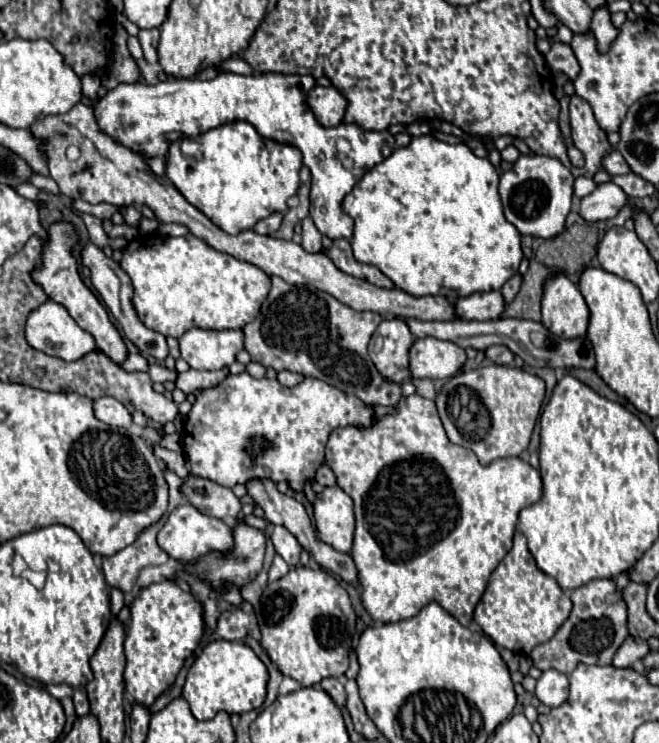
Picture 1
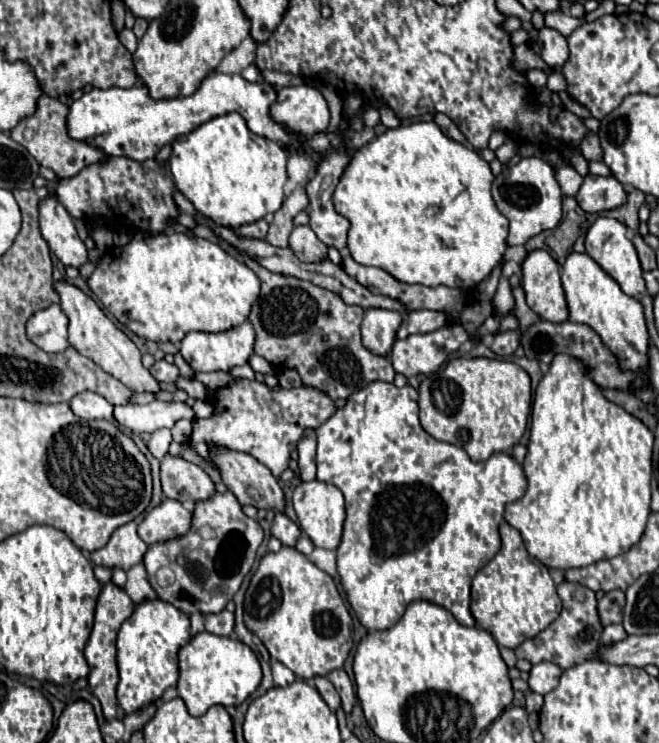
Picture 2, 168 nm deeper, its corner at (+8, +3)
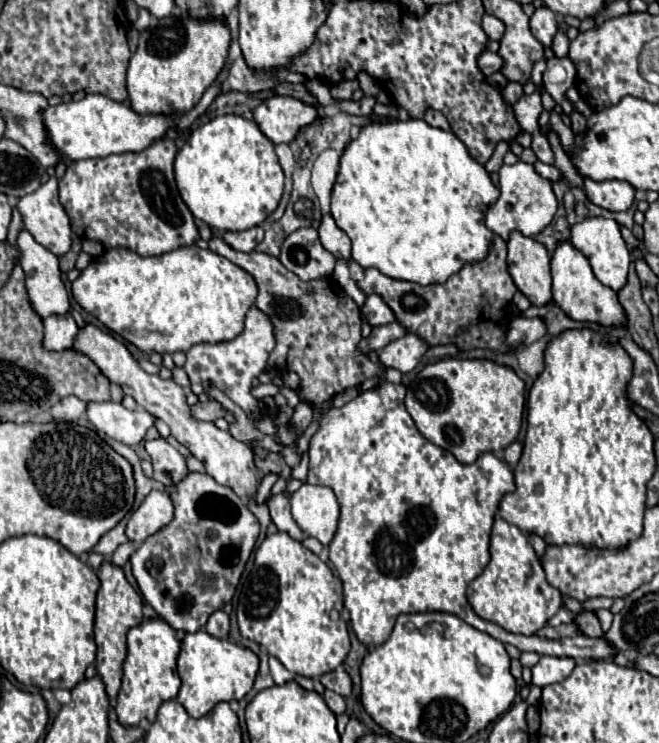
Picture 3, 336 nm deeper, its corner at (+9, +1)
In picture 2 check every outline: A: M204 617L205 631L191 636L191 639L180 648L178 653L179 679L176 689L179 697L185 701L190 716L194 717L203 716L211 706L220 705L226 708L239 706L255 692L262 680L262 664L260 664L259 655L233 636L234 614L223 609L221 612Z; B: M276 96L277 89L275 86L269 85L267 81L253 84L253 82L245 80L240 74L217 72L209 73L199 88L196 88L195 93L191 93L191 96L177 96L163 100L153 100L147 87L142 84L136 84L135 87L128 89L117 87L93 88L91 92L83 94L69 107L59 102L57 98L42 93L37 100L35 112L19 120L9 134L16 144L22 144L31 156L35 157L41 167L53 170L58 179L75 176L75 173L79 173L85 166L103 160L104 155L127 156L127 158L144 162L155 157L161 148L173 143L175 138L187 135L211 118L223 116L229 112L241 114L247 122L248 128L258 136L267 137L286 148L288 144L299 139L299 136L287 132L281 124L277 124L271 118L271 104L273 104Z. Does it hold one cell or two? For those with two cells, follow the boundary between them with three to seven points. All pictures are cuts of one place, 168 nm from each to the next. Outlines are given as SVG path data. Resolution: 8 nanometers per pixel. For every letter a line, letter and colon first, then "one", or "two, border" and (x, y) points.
A: two, border (205, 631), (218, 635), (232, 636)
B: two, border (68, 107), (64, 122), (66, 131), (75, 139), (85, 141), (97, 147), (104, 154)

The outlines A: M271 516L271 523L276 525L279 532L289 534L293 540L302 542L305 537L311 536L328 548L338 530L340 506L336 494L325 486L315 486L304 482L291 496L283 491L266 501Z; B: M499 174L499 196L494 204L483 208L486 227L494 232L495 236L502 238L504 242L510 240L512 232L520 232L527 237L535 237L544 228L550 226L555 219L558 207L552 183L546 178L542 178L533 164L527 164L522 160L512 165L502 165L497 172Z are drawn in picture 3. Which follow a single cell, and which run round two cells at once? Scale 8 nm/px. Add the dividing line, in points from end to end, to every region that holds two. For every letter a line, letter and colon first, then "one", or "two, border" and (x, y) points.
A: two, border (290, 496), (288, 498), (291, 515), (305, 536)
B: one

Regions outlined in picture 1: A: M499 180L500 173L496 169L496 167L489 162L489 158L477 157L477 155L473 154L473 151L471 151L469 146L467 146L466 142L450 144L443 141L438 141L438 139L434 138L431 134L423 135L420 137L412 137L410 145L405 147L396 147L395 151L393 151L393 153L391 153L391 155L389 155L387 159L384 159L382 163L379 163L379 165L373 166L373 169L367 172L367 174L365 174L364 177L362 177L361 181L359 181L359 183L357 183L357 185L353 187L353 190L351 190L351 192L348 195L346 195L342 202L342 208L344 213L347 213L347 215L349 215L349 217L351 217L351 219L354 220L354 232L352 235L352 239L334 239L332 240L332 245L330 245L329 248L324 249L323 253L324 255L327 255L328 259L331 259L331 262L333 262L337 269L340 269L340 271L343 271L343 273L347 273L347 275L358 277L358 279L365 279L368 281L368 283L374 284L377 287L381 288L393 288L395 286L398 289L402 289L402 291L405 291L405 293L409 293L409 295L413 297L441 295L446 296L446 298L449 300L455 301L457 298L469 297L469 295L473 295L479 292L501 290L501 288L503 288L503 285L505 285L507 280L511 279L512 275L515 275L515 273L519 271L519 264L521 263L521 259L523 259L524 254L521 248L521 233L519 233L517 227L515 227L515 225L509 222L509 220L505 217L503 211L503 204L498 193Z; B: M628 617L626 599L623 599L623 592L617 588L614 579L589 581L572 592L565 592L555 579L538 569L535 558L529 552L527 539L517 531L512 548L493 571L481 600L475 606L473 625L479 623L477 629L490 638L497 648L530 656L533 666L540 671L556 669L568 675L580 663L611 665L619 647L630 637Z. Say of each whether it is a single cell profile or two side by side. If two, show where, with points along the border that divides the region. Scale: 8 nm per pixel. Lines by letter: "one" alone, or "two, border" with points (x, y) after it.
A: two, border (350, 240), (349, 244), (352, 254), (361, 262), (376, 266), (394, 285)
B: two, border (570, 592), (570, 613), (554, 634), (546, 641), (535, 646), (530, 651), (530, 655)

